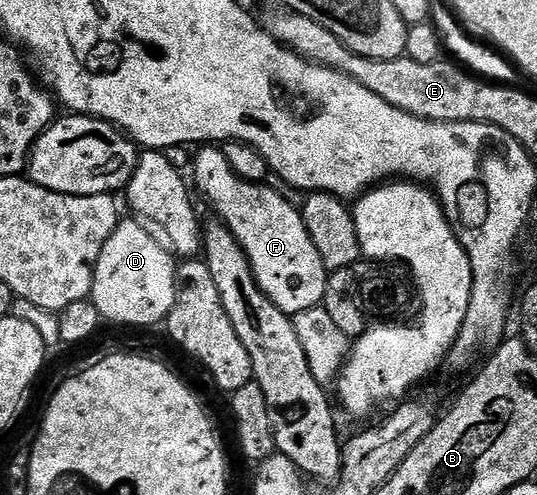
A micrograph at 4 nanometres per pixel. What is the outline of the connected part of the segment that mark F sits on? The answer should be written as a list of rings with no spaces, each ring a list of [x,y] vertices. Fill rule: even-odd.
[[[203,147],[199,154],[195,157],[195,181],[193,177],[193,185],[196,190],[200,189],[201,192],[207,196],[207,201],[211,204],[211,209],[216,213],[214,215],[220,222],[223,222],[224,225],[229,229],[229,231],[236,237],[237,243],[244,249],[244,253],[249,259],[251,264],[251,270],[253,275],[257,279],[257,283],[261,287],[263,292],[270,301],[272,301],[275,306],[282,311],[282,313],[288,315],[294,315],[300,313],[301,311],[309,311],[310,309],[318,309],[322,306],[323,296],[325,295],[325,287],[327,286],[327,278],[329,276],[329,271],[325,267],[325,263],[321,263],[321,255],[317,255],[317,247],[313,247],[313,239],[309,239],[309,231],[305,227],[303,222],[303,214],[298,208],[295,209],[278,193],[275,189],[270,189],[270,184],[260,183],[258,181],[246,181],[241,179],[234,171],[233,167],[229,167],[229,159],[225,159],[222,148],[219,147]]]

